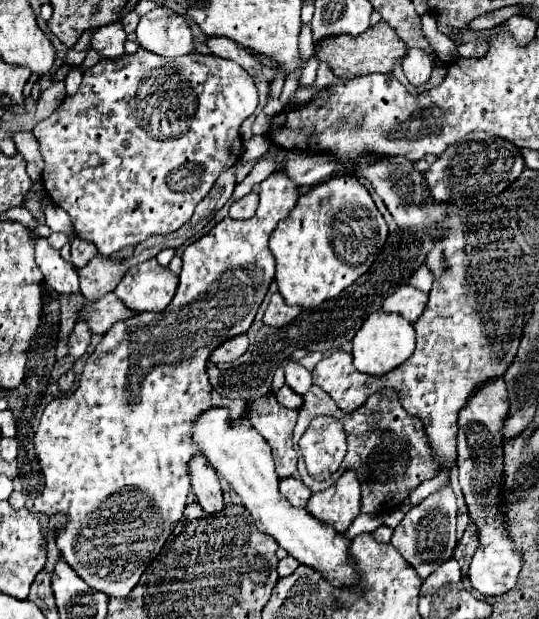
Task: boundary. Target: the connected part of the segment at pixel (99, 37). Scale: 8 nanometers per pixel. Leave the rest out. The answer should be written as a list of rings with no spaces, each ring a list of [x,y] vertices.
[[[114,21],[96,29],[96,33],[92,35],[92,49],[102,53],[106,59],[116,59],[124,53],[124,41],[126,33],[122,29],[122,23]]]

